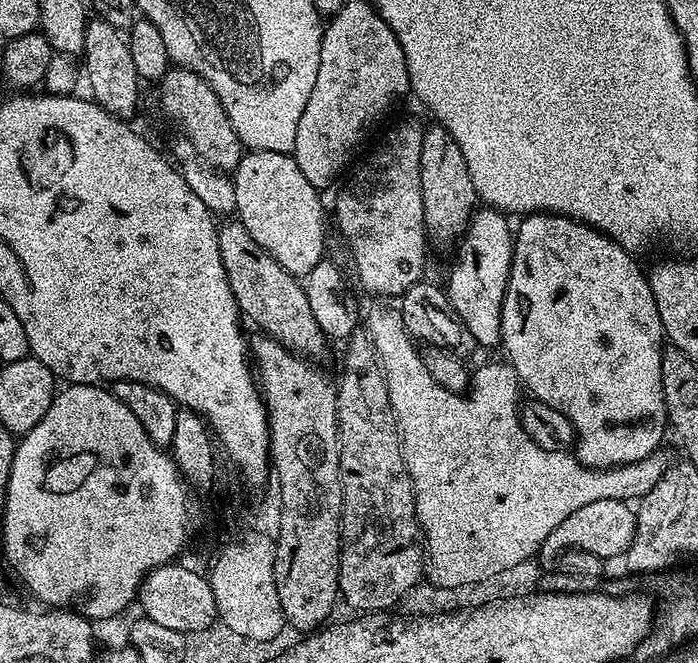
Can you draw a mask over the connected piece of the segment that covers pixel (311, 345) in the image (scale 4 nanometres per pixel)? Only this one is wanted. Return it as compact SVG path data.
M239 218L225 220L228 221L218 228L218 250L222 254L222 266L226 266L226 278L236 299L236 307L247 319L249 316L265 335L277 340L289 352L308 362L322 359L328 352L330 341L318 322L314 322L303 283L282 270L282 266L278 266L278 262L274 262L274 258L270 258L254 238L250 238Z

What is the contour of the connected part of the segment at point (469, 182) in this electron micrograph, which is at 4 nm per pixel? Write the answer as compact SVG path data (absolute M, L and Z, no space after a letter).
M431 127L424 128L422 162L420 163L424 226L425 229L430 230L433 241L456 239L459 241L467 233L468 223L472 221L478 208L474 178L470 178L470 170L466 167L464 151L458 146L455 136L451 136L445 128Z

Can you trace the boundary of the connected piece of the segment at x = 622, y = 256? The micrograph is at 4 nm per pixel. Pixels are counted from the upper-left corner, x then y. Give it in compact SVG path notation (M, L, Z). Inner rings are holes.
M533 212L525 215L521 220L524 221L521 222L520 229L517 227L514 232L512 269L502 302L500 339L502 348L508 351L507 363L511 364L521 385L527 391L528 388L532 391L529 393L535 399L566 414L578 437L574 444L574 455L581 464L601 470L619 468L624 464L636 464L661 447L660 439L664 436L664 428L666 432L666 413L662 394L662 354L666 347L666 337L645 269L642 270L636 265L637 257L627 248L623 248L621 244L615 244L606 232L599 232L597 228L584 224L581 220L573 220L570 216L557 216L550 212Z

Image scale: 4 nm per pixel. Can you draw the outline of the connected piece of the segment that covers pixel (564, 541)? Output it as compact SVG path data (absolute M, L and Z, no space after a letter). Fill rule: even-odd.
M623 500L589 502L586 506L574 510L574 514L570 514L570 518L566 518L566 522L559 524L550 533L544 545L540 548L539 559L552 560L552 562L559 561L567 548L581 548L601 558L609 558L608 556L623 557L636 534L637 519L637 509L631 503Z

